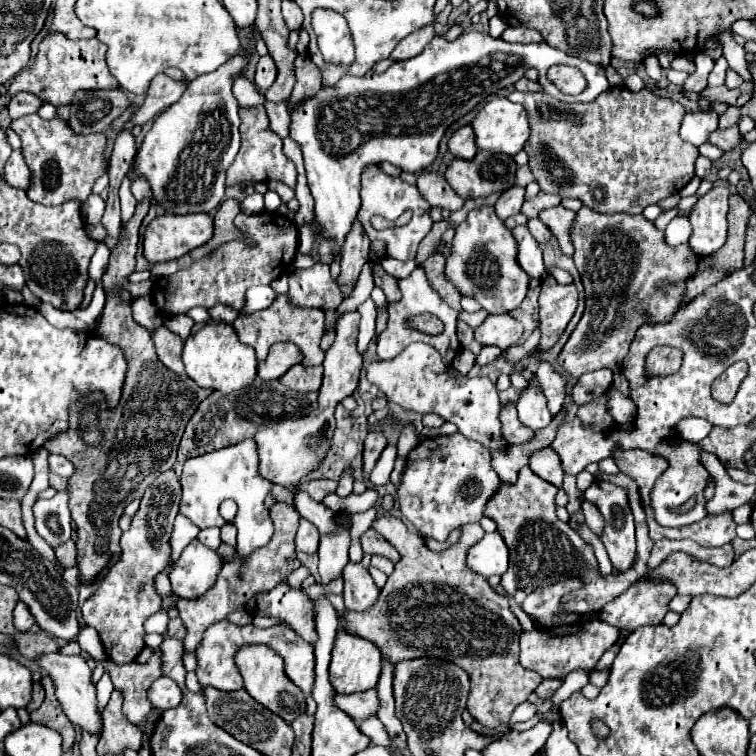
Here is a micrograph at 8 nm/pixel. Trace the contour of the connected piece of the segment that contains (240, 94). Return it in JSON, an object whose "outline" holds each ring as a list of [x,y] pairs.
{"outline":[[[241,78],[233,84],[233,94],[235,94],[241,108],[245,108],[245,106],[265,106],[265,98],[259,94],[255,84],[247,78]]]}

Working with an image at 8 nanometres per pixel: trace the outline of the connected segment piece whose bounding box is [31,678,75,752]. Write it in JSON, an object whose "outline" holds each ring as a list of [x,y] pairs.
{"outline":[[[43,678],[41,680],[41,686],[45,688],[47,696],[45,696],[45,702],[41,704],[41,708],[35,710],[35,714],[31,714],[31,720],[33,722],[47,724],[53,730],[59,730],[61,736],[63,736],[63,752],[67,752],[73,746],[75,732],[71,728],[71,722],[67,720],[67,716],[63,716],[63,710],[59,708],[59,702],[55,698],[55,688],[53,688],[51,680],[49,678]]]}

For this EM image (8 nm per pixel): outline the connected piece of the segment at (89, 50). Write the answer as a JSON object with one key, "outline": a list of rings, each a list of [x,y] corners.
{"outline":[[[53,32],[41,40],[39,54],[33,58],[31,66],[27,66],[23,72],[19,72],[13,78],[13,82],[9,86],[9,94],[25,90],[59,108],[59,106],[71,102],[71,96],[75,94],[75,90],[117,88],[119,84],[107,68],[105,52],[107,52],[107,46],[103,42],[99,42],[97,38],[71,40],[59,32]]]}

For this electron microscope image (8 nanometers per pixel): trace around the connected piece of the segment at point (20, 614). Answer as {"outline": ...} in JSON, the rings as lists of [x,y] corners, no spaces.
{"outline":[[[17,602],[15,610],[13,610],[13,626],[17,630],[23,630],[27,632],[31,626],[33,626],[33,620],[31,620],[31,614],[27,612],[27,606],[23,602]]]}

